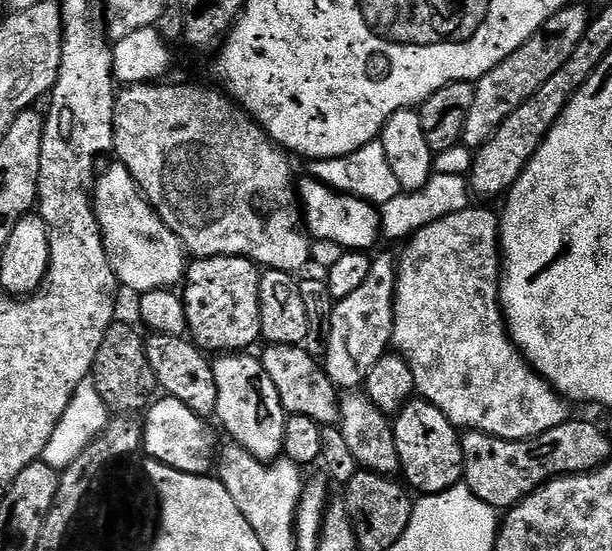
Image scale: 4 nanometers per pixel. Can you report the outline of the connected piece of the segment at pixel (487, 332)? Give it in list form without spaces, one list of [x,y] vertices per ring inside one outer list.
[[[470,207],[465,210],[447,214],[430,222],[406,242],[407,250],[403,259],[397,263],[397,280],[395,282],[395,330],[391,336],[394,348],[411,364],[415,376],[415,388],[422,400],[433,403],[460,430],[488,433],[510,441],[527,441],[530,437],[553,431],[553,427],[564,425],[569,420],[568,402],[524,357],[522,351],[511,339],[505,320],[501,300],[501,217],[498,212],[490,213],[487,209]]]

